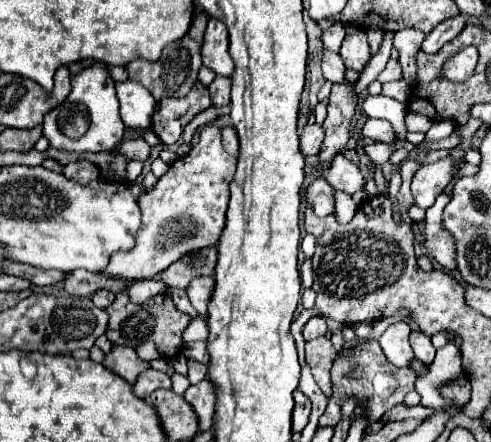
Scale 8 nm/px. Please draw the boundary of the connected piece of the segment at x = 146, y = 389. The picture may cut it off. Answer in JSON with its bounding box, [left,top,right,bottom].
[132,368,172,400]

